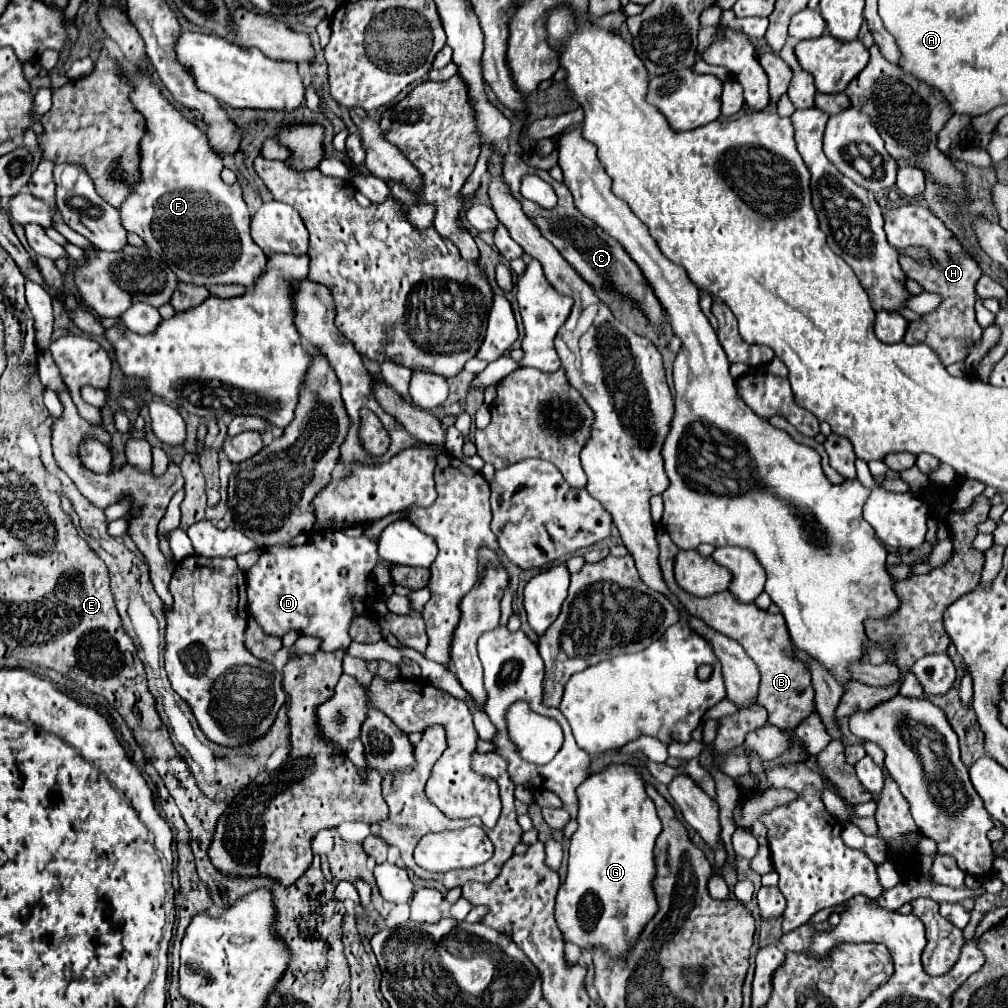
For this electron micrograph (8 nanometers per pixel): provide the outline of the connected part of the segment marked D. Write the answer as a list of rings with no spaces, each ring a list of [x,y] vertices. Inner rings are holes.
[[[309,531],[297,535],[293,541],[285,545],[275,545],[263,551],[259,561],[247,569],[247,611],[253,615],[257,625],[271,637],[283,637],[289,631],[295,631],[299,637],[309,635],[321,639],[321,651],[347,651],[351,645],[349,627],[353,617],[361,615],[355,607],[355,601],[361,599],[377,599],[377,583],[371,575],[373,567],[379,561],[377,555],[379,539],[369,539],[365,533],[361,537],[347,537],[341,531]],[[347,567],[349,575],[341,577],[341,569]]]

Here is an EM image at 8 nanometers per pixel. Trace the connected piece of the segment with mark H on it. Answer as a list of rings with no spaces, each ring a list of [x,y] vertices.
[[[901,205],[895,209],[885,211],[885,233],[889,243],[899,249],[901,253],[907,247],[923,247],[931,253],[931,265],[919,265],[915,259],[909,259],[903,255],[903,259],[899,259],[905,275],[909,279],[915,279],[923,291],[927,293],[937,293],[941,295],[941,305],[931,311],[925,313],[919,321],[911,321],[905,333],[905,343],[913,345],[913,343],[925,343],[931,349],[935,349],[943,361],[943,365],[951,365],[957,361],[965,361],[969,347],[975,345],[981,335],[983,329],[979,327],[977,319],[975,319],[975,285],[979,281],[979,277],[983,275],[981,267],[977,265],[977,261],[963,251],[961,243],[953,237],[953,233],[943,225],[943,221],[939,217],[935,217],[927,207],[921,205]]]

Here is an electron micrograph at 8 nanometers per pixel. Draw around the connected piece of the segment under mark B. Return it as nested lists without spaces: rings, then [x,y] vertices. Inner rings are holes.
[[[657,531],[657,543],[659,543],[659,567],[663,573],[663,579],[669,587],[669,591],[679,599],[687,615],[699,617],[709,625],[711,629],[735,639],[747,655],[757,663],[761,671],[761,687],[759,687],[759,705],[763,705],[769,713],[769,723],[779,727],[785,733],[791,733],[803,719],[807,719],[815,711],[815,691],[811,685],[811,673],[807,669],[807,663],[799,661],[793,653],[793,645],[787,633],[787,625],[783,621],[783,615],[773,615],[769,611],[759,609],[755,603],[741,603],[731,593],[715,593],[711,597],[695,597],[685,593],[673,579],[673,559],[679,553],[677,545],[667,537],[665,531]]]

